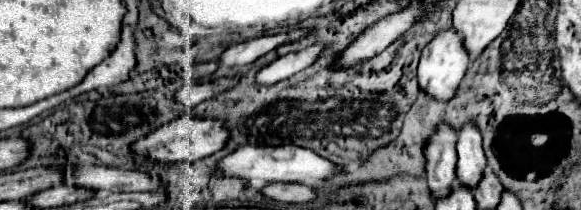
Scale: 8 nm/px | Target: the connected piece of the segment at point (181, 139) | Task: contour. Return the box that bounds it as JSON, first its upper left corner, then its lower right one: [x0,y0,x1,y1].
[133,115,225,163]

